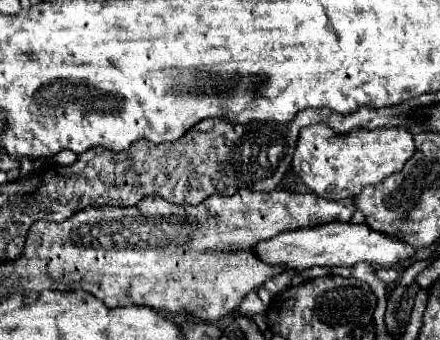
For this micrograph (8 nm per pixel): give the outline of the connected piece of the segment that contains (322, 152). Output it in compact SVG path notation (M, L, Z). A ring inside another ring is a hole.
M319 122L301 128L293 154L293 170L317 196L341 200L359 196L365 186L379 184L393 172L399 172L413 154L415 142L407 128L355 128L347 134L339 134L329 124Z

